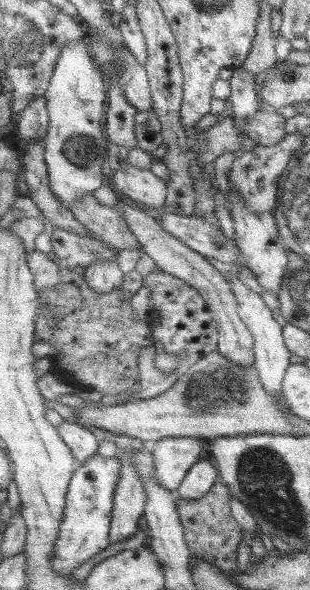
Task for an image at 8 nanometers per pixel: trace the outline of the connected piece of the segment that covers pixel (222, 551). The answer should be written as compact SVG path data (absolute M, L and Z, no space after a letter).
M217 481L208 493L200 499L187 500L176 497L175 506L179 513L179 520L184 528L186 545L200 558L212 563L222 571L232 573L238 570L236 562L238 544L241 541L241 527L231 517L229 506L231 491L222 481Z

